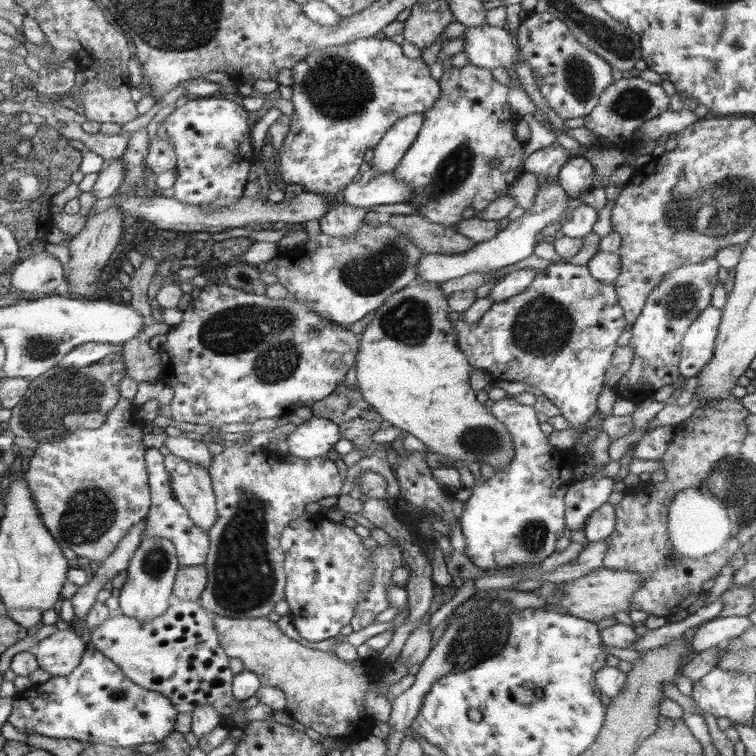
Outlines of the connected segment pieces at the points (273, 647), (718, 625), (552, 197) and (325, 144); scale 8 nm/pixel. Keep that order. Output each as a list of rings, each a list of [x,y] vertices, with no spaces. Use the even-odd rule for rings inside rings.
[[[212,614],[212,617],[227,655],[240,658],[243,666],[257,674],[264,686],[285,692],[287,707],[284,710],[292,720],[312,728],[327,739],[347,737],[356,732],[356,724],[366,716],[364,694],[370,684],[376,684],[379,695],[392,702],[415,681],[415,676],[408,673],[398,682],[387,684],[385,672],[390,670],[390,664],[382,663],[376,655],[374,664],[370,658],[358,657],[354,662],[340,660],[334,652],[312,649],[288,638],[280,631],[277,623],[268,617],[245,619],[219,614]]]
[[[717,616],[700,624],[689,637],[689,643],[696,652],[704,652],[742,636],[752,627],[754,625],[748,616]]]
[[[552,181],[540,186],[535,198],[535,205],[528,209],[522,216],[513,221],[501,230],[494,238],[486,242],[476,243],[474,247],[466,252],[449,255],[449,254],[425,254],[418,262],[419,275],[426,283],[432,282],[446,282],[453,278],[460,278],[465,274],[472,274],[473,272],[490,272],[491,270],[498,270],[510,264],[516,264],[524,258],[528,258],[533,253],[536,243],[538,243],[537,235],[550,224],[556,221],[562,221],[568,210],[567,192],[557,183]]]
[[[375,37],[354,40],[336,47],[323,48],[300,60],[291,68],[294,85],[287,91],[296,112],[290,116],[288,134],[280,149],[280,174],[286,184],[300,184],[306,191],[324,193],[331,200],[331,210],[319,222],[328,236],[355,236],[364,219],[371,216],[366,208],[354,208],[341,199],[340,191],[350,185],[358,172],[364,152],[378,146],[380,139],[405,116],[430,111],[442,95],[439,82],[430,75],[422,58],[406,58],[396,42]]]

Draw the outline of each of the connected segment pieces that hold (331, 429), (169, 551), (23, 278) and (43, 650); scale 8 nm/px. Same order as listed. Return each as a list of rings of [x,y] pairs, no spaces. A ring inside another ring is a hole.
[[[306,416],[306,422],[287,437],[288,453],[304,460],[323,458],[340,440],[341,433],[338,425],[326,417]]]
[[[149,536],[142,539],[126,568],[127,579],[120,588],[119,608],[136,620],[154,620],[171,607],[174,584],[181,564],[175,544],[164,536]]]
[[[45,249],[24,256],[13,267],[10,274],[11,286],[18,288],[20,292],[48,295],[66,280],[66,267],[62,267],[60,261],[54,255],[46,253]]]
[[[60,625],[54,634],[30,648],[42,670],[51,676],[68,676],[82,662],[86,642],[74,626]]]

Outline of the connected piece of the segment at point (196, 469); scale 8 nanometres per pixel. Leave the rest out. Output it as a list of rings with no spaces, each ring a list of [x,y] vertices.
[[[169,453],[165,466],[171,477],[171,490],[196,525],[206,532],[219,520],[218,498],[209,469]]]

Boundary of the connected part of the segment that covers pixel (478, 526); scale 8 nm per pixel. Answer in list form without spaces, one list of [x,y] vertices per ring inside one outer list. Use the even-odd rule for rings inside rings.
[[[507,396],[494,401],[489,407],[490,414],[506,426],[515,443],[515,459],[504,468],[496,470],[494,477],[483,477],[481,482],[474,482],[470,488],[472,495],[464,504],[463,515],[459,522],[462,526],[466,548],[465,555],[480,569],[488,571],[494,568],[517,567],[522,565],[538,566],[556,550],[556,540],[566,534],[564,528],[564,494],[574,484],[572,468],[581,455],[579,448],[561,451],[551,445],[550,437],[540,428],[535,408],[520,404],[518,400]]]

